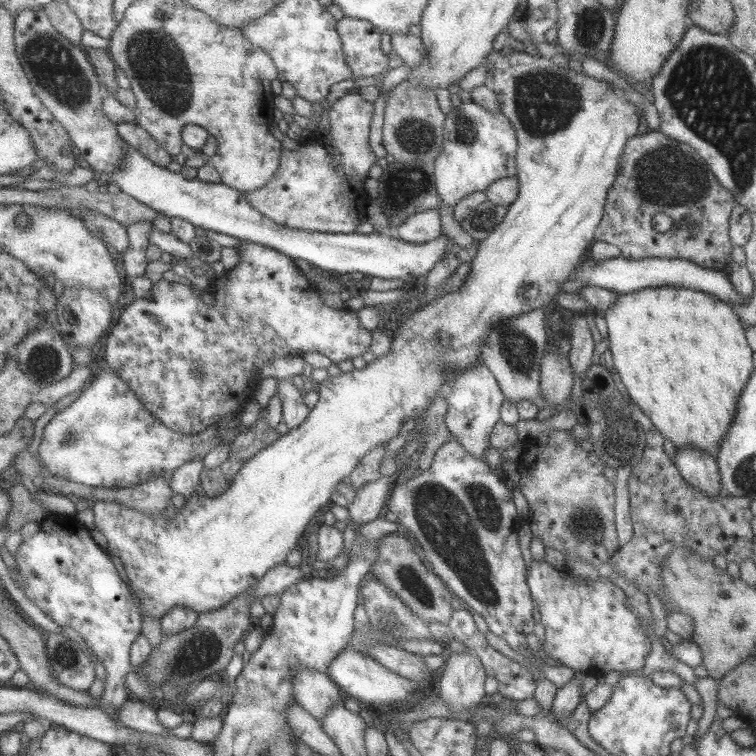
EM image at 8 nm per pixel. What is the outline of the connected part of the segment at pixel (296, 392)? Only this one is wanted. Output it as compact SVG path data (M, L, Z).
M280 379L278 381L277 395L283 402L282 418L285 424L290 428L301 426L312 409L305 406L303 400L304 391L298 381L289 379Z

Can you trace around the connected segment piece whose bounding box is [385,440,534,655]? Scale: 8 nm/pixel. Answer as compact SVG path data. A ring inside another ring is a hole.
M448 440L436 453L428 470L415 474L411 479L395 487L385 510L396 513L403 524L418 540L425 552L425 561L435 574L444 579L455 596L462 598L471 611L483 617L488 631L499 636L523 655L527 643L525 636L533 630L533 605L525 584L525 562L517 544L517 508L511 500L500 472L494 472L484 460L473 456L458 440Z

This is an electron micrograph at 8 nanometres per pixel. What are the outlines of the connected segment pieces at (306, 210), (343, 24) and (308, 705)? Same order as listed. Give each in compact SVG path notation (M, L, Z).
M356 91L338 98L329 111L331 139L323 139L316 133L314 142L303 141L299 150L284 148L276 177L267 186L247 192L246 198L256 210L288 228L333 234L357 232L359 223L366 220L367 202L371 199L365 190L365 180L369 178L371 166L377 164L377 153L372 149L370 139L375 113L375 101L364 100Z
M343 16L338 21L338 30L355 77L379 76L389 70L389 56L381 50L379 27L363 19Z
M302 666L293 678L293 691L300 706L323 721L341 698L341 688L329 674Z

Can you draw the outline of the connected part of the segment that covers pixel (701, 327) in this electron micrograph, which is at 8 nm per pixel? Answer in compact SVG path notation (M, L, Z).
M661 286L621 294L603 314L607 324L608 341L610 342L609 349L613 361L612 367L615 368L632 401L641 409L645 416L649 417L655 429L661 433L661 436L668 438L676 449L683 445L687 445L687 447L691 445L691 447L697 447L697 449L701 449L715 458L723 437L729 431L729 425L733 424L733 417L735 417L735 409L737 409L737 401L741 390L743 390L745 383L754 371L751 364L752 350L746 341L744 326L735 315L733 308L711 294L681 287Z

